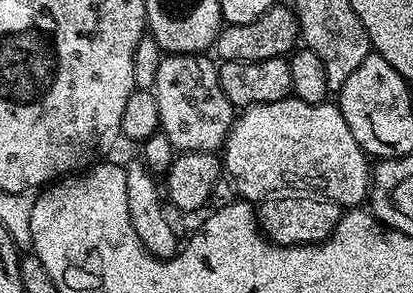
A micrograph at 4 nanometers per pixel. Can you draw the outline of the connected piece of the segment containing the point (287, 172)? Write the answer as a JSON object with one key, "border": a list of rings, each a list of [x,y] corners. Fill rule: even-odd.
{"border":[[[289,97],[282,101],[270,101],[262,105],[254,105],[239,112],[238,118],[233,123],[230,133],[226,137],[222,148],[222,171],[236,188],[236,194],[244,201],[263,201],[277,193],[307,193],[309,196],[317,196],[328,199],[330,202],[339,204],[344,209],[356,209],[367,200],[370,186],[370,159],[365,155],[358,141],[354,141],[354,133],[346,126],[346,121],[342,117],[339,106],[335,102],[325,101],[323,103],[307,103],[295,97]]]}

